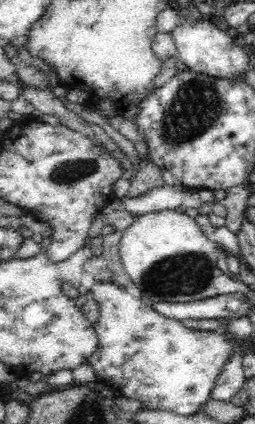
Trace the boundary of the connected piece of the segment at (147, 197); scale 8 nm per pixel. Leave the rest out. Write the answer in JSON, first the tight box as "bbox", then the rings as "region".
{"bbox":[120,186,204,217],"region":[[[169,186],[153,188],[138,198],[121,198],[120,200],[123,209],[135,217],[163,209],[178,209],[180,205],[199,209],[204,204],[196,191],[178,190]]]}

